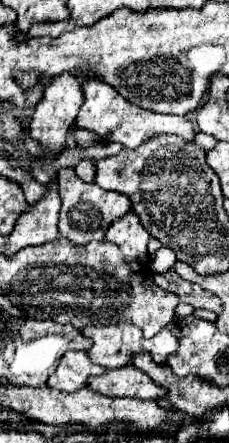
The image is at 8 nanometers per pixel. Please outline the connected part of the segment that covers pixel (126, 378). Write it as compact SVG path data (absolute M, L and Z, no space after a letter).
M128 365L124 369L108 369L100 377L90 377L88 387L108 397L134 399L164 399L166 389L156 385L144 371Z

